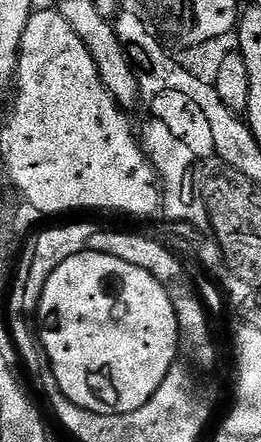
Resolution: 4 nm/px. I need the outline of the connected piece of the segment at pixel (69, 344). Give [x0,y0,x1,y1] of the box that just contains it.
[34,249,182,415]

